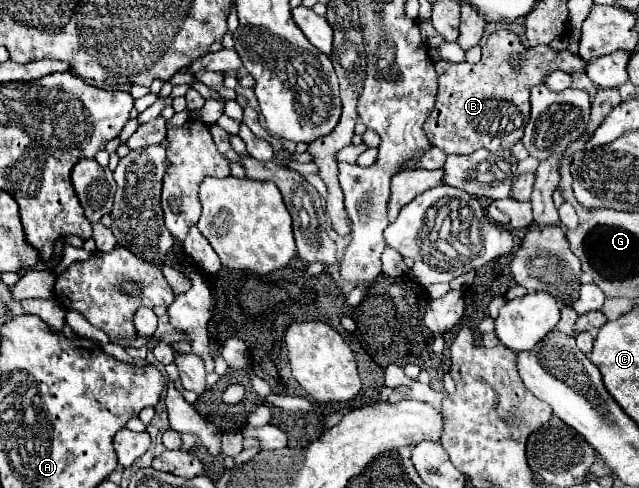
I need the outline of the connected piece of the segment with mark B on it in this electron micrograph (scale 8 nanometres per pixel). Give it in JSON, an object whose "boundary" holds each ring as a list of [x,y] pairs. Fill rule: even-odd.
{"boundary":[[[501,29],[489,35],[483,45],[481,61],[471,65],[467,61],[439,61],[435,63],[439,75],[437,103],[425,121],[429,141],[447,155],[469,155],[477,149],[511,149],[521,137],[529,121],[529,91],[541,85],[541,77],[553,69],[567,73],[585,73],[587,61],[569,49],[555,51],[551,47],[523,47],[517,35]]]}

